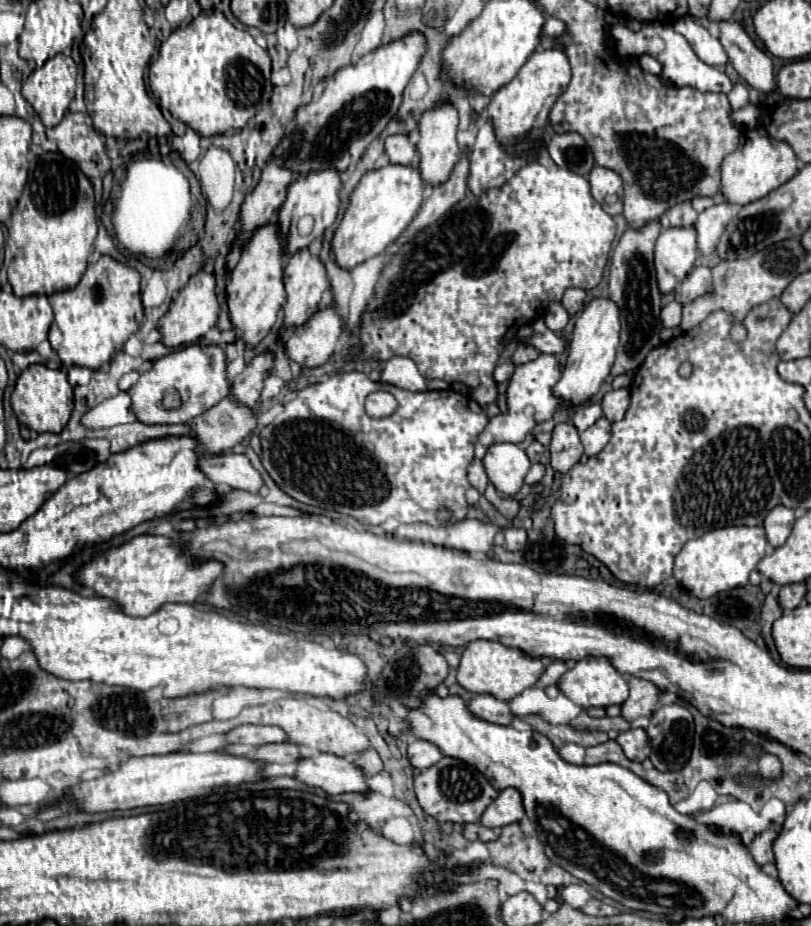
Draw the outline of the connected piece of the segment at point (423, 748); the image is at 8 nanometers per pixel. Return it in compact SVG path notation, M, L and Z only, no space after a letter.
M411 740L409 744L409 762L417 770L425 770L441 760L441 750L427 740Z

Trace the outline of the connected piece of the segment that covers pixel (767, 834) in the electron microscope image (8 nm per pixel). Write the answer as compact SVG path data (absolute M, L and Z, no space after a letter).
M769 828L769 830L761 832L759 836L755 836L755 840L747 846L749 852L751 852L751 856L753 856L753 860L759 866L763 866L767 862L773 862L773 840L775 838L777 838L777 832Z

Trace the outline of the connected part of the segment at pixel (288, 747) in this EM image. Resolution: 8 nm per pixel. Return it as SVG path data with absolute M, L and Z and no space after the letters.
M283 742L283 744L265 744L261 746L257 752L247 754L247 758L265 758L265 762L297 762L303 758L301 746L291 744L291 742Z

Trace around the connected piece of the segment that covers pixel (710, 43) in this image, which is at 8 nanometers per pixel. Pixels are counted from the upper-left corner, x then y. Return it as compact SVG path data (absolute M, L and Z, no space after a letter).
M691 16L681 18L675 26L673 26L681 36L687 38L687 42L691 44L691 48L695 50L695 54L703 60L709 62L711 66L721 66L727 64L727 56L725 50L721 46L721 42L717 38L713 38L707 28L703 28L701 24L695 24L695 20Z

